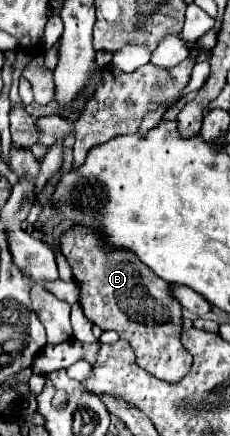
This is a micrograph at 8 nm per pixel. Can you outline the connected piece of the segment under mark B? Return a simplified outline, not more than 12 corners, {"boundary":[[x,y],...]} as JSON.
{"boundary":[[98,229],[60,237],[84,315],[142,369],[180,381],[182,305]]}

